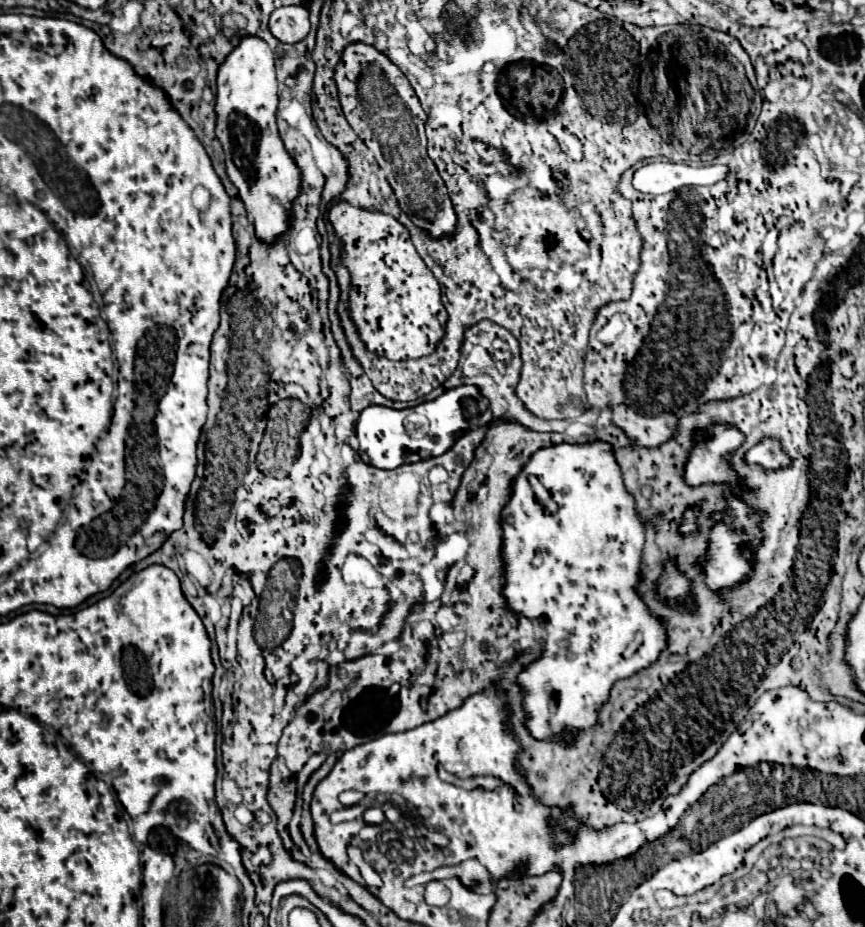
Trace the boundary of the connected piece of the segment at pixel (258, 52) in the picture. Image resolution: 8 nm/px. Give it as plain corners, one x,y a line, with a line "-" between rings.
243,36
233,48
231,54
219,64
217,70
217,98
215,98
215,134
219,142
223,144
225,152
225,166
229,180
239,188
239,196
245,202
247,212
253,216
255,232
265,242
275,242
285,230
291,214
291,202
299,194
299,168
295,168
295,162
291,156
287,156
287,150
283,148
283,140
277,132
277,78
275,78
275,66
273,66
273,52
267,46
265,40
257,36

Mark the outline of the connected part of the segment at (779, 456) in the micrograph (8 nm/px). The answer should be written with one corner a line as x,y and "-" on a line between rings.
767,438
761,444
757,444
755,448
751,448
747,452
747,462
751,464
761,464
765,468
779,468
779,466
787,466
787,454
779,448
779,442

